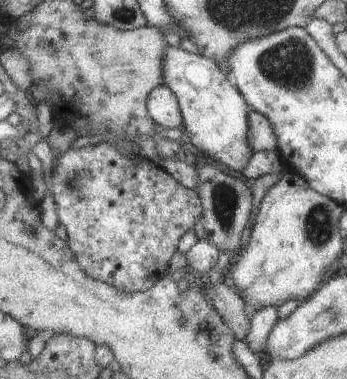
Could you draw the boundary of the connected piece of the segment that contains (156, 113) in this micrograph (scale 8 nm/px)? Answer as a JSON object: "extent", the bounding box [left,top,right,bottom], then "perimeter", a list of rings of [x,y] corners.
{"extent":[148,86,185,128],"perimeter":[[[159,86],[150,93],[148,108],[152,118],[160,127],[185,128],[178,96],[168,86]]]}

